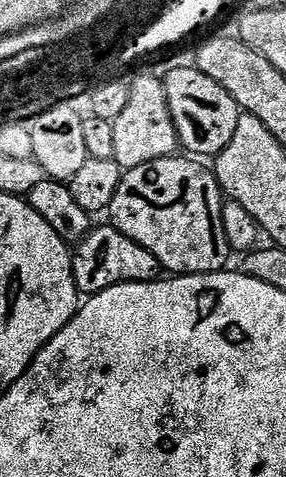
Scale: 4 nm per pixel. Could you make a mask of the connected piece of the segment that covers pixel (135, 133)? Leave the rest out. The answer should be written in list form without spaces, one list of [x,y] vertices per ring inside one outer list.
[[[161,76],[133,78],[128,103],[113,124],[113,158],[123,171],[175,156],[179,152],[178,132],[168,111],[166,87]]]

